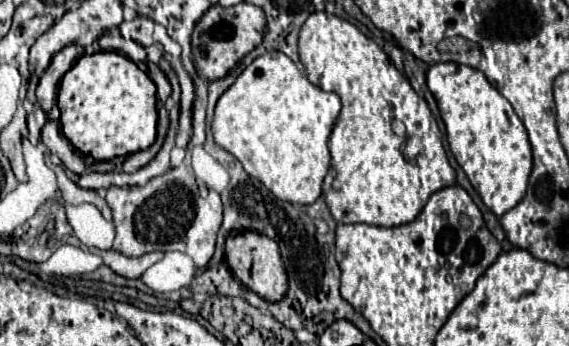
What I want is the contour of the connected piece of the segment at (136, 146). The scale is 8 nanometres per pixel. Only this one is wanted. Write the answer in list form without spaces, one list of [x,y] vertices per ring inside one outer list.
[[[99,51],[79,57],[61,81],[57,107],[61,111],[59,121],[65,137],[77,151],[91,155],[95,161],[127,157],[151,147],[155,141],[155,83],[121,53]]]

